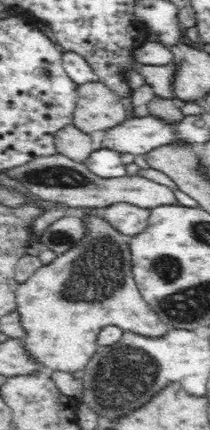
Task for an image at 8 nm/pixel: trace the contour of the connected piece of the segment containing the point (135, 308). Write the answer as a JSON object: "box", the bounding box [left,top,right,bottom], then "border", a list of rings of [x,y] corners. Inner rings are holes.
{"box":[17,214,171,372],"border":[[[98,214],[81,215],[88,232],[84,240],[71,250],[57,256],[50,264],[43,265],[29,279],[18,286],[17,312],[22,327],[25,328],[27,351],[45,371],[77,372],[83,370],[91,357],[97,352],[98,336],[103,327],[113,325],[125,332],[147,336],[163,336],[171,330],[171,326],[161,322],[147,301],[142,297],[135,282],[133,265],[131,265],[130,245],[125,242],[129,236],[119,233],[101,219]]]}

